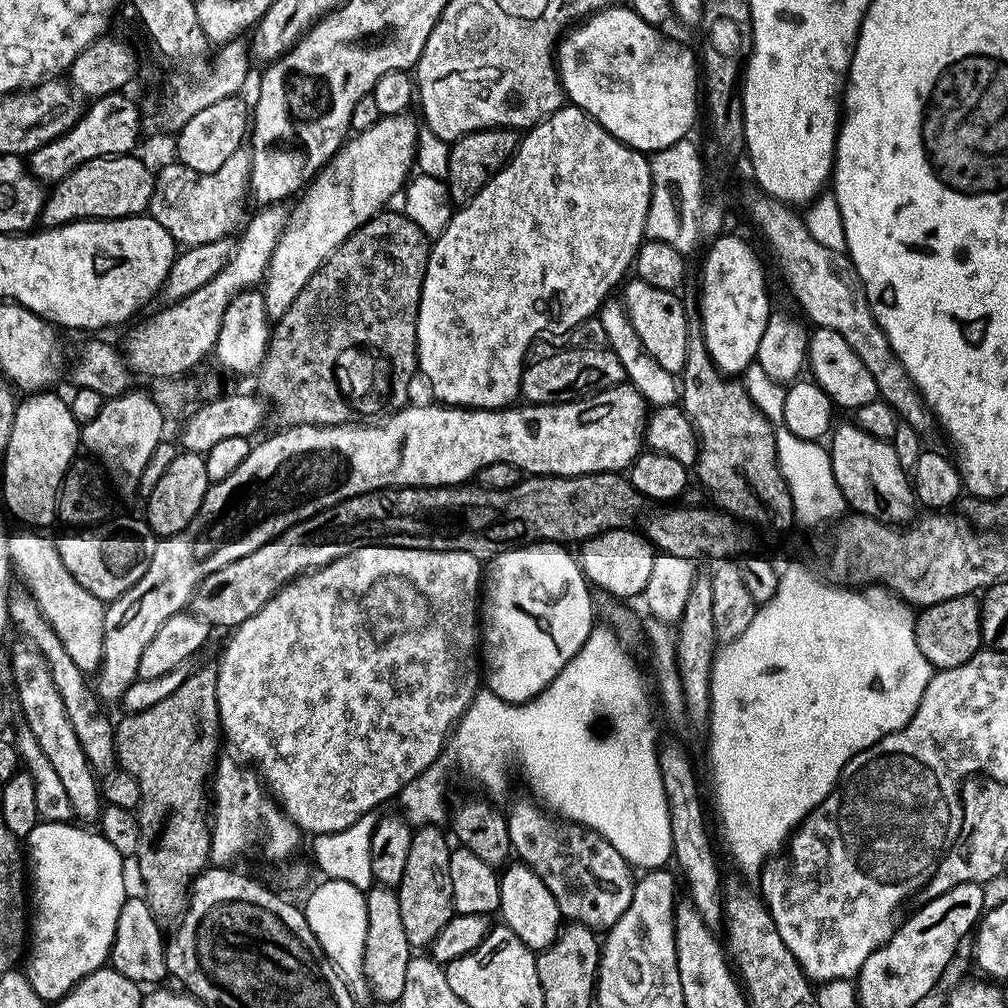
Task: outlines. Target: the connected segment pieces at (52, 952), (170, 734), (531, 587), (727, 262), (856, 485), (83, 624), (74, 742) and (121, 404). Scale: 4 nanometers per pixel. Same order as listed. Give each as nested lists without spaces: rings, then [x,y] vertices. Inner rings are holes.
[[[41,822],[26,837],[27,847],[28,844],[32,847],[30,880],[32,876],[32,884],[36,887],[36,913],[30,916],[32,961],[26,967],[26,975],[45,1002],[62,999],[78,981],[109,963],[116,927],[120,925],[122,908],[130,895],[130,889],[124,885],[125,857],[120,856],[99,831],[87,832],[84,828],[87,827],[76,822]]]
[[[215,663],[208,664],[205,668],[197,667],[190,674],[190,678],[186,678],[186,682],[182,682],[182,686],[178,686],[178,690],[174,690],[174,694],[170,694],[170,698],[162,698],[162,702],[158,702],[154,706],[144,708],[141,712],[130,712],[123,717],[125,720],[121,724],[115,725],[116,734],[116,759],[119,767],[123,771],[128,772],[138,782],[138,790],[140,791],[140,806],[138,809],[138,819],[140,829],[142,830],[142,842],[140,843],[140,854],[138,863],[140,863],[140,876],[144,879],[143,895],[146,897],[149,906],[152,907],[152,913],[161,921],[167,922],[171,916],[176,918],[183,917],[185,908],[188,907],[190,899],[190,889],[192,881],[209,867],[210,857],[212,855],[212,829],[210,827],[210,777],[213,775],[218,759],[220,744],[222,745],[222,729],[220,727],[220,715],[218,714],[218,667]]]
[[[541,542],[539,544],[526,544],[522,548],[511,548],[509,552],[500,552],[497,556],[487,561],[486,571],[482,576],[482,680],[487,691],[492,692],[498,698],[502,698],[511,704],[524,704],[527,700],[533,700],[541,690],[564,669],[566,662],[582,650],[586,638],[592,633],[594,621],[592,621],[592,596],[590,585],[584,578],[584,571],[580,569],[577,557],[567,552],[567,547],[556,542]]]
[[[720,234],[708,248],[704,256],[704,265],[700,268],[700,309],[698,315],[702,321],[704,341],[710,358],[716,363],[716,369],[729,378],[739,377],[751,366],[758,354],[758,342],[762,342],[762,330],[770,315],[768,308],[768,280],[764,277],[764,266],[756,257],[756,252],[740,236]]]
[[[855,422],[839,424],[831,429],[830,451],[834,482],[842,490],[845,505],[853,513],[881,520],[883,524],[907,525],[917,515],[918,505],[909,473],[898,462],[894,446],[882,437],[867,433]]]
[[[20,530],[17,534],[9,535],[8,538],[8,557],[12,560],[12,567],[15,575],[20,576],[23,587],[36,599],[36,604],[42,610],[42,614],[50,622],[50,626],[54,630],[54,634],[58,634],[58,638],[62,641],[62,646],[66,646],[66,654],[70,654],[70,658],[74,662],[74,666],[78,666],[78,670],[82,670],[85,674],[92,674],[99,669],[102,662],[102,642],[104,641],[104,610],[106,604],[96,598],[94,594],[90,594],[85,587],[80,586],[74,580],[73,575],[66,570],[62,559],[59,557],[56,549],[56,540],[48,534],[41,534],[36,530]]]
[[[27,642],[19,643],[12,648],[12,682],[16,686],[20,712],[24,715],[23,727],[34,734],[42,754],[46,754],[47,760],[54,765],[54,771],[70,797],[73,817],[80,822],[99,821],[102,784],[96,769],[86,758],[86,750],[82,750],[82,742],[78,742],[78,734],[74,734],[74,726],[70,726],[66,706],[62,706],[62,694],[58,694],[58,686],[54,686],[54,678],[50,678],[50,666],[46,666],[46,658],[42,658],[38,649]]]
[[[128,390],[121,396],[105,399],[102,410],[98,410],[98,418],[81,427],[80,444],[104,463],[118,491],[135,493],[140,486],[142,470],[146,470],[146,462],[150,454],[154,454],[154,446],[158,446],[165,435],[164,419],[165,413],[149,393],[147,396],[144,392]]]

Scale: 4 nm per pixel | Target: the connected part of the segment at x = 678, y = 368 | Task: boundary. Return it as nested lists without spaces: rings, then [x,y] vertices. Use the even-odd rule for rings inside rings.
[[[635,278],[629,279],[623,288],[624,309],[634,330],[638,330],[638,338],[642,338],[644,350],[656,359],[658,366],[662,366],[662,370],[673,374],[683,372],[688,349],[689,309],[684,309],[684,304],[679,300],[679,295],[676,292],[658,290],[658,286],[650,286]]]

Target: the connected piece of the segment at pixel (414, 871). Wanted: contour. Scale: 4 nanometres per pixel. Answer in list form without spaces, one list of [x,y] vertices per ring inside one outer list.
[[[425,824],[417,827],[415,831],[413,831],[412,841],[410,842],[410,855],[406,860],[406,874],[403,875],[402,882],[398,885],[398,891],[396,893],[398,906],[402,906],[402,926],[406,930],[406,942],[410,942],[413,949],[416,950],[424,950],[431,946],[431,944],[443,934],[444,928],[451,922],[453,915],[456,912],[456,907],[454,906],[454,886],[450,884],[450,854],[452,853],[453,845],[451,843],[448,844],[449,837],[446,835],[446,832],[446,837],[444,837],[442,829],[443,827],[434,824]]]

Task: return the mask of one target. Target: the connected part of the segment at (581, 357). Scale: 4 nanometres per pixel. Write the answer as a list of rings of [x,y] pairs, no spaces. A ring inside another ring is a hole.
[[[565,347],[564,352],[552,352],[541,360],[525,367],[520,379],[520,396],[529,404],[565,404],[571,400],[580,400],[602,390],[625,383],[622,362],[611,348],[586,350],[585,348]]]

